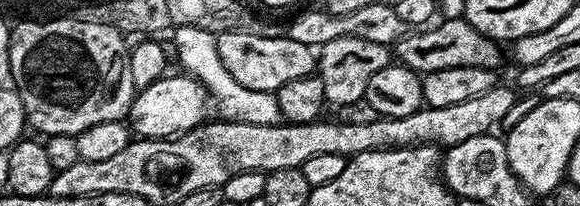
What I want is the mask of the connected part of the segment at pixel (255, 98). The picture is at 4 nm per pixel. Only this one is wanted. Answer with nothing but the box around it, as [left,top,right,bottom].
[176,26,281,125]

